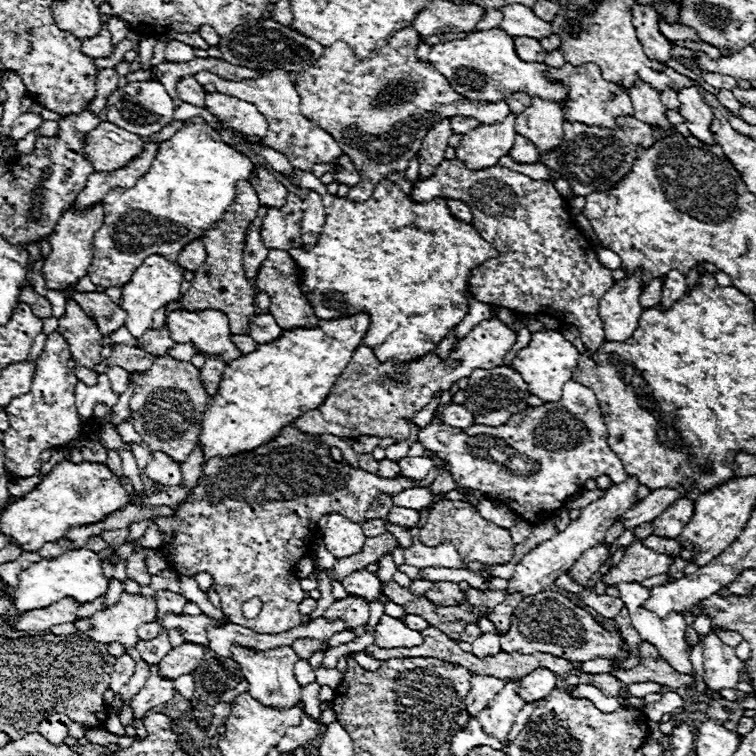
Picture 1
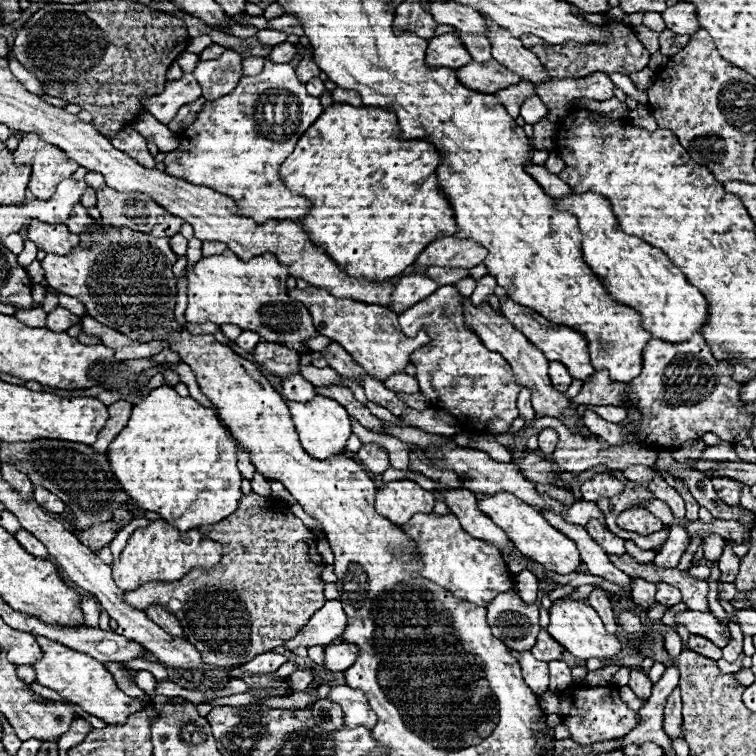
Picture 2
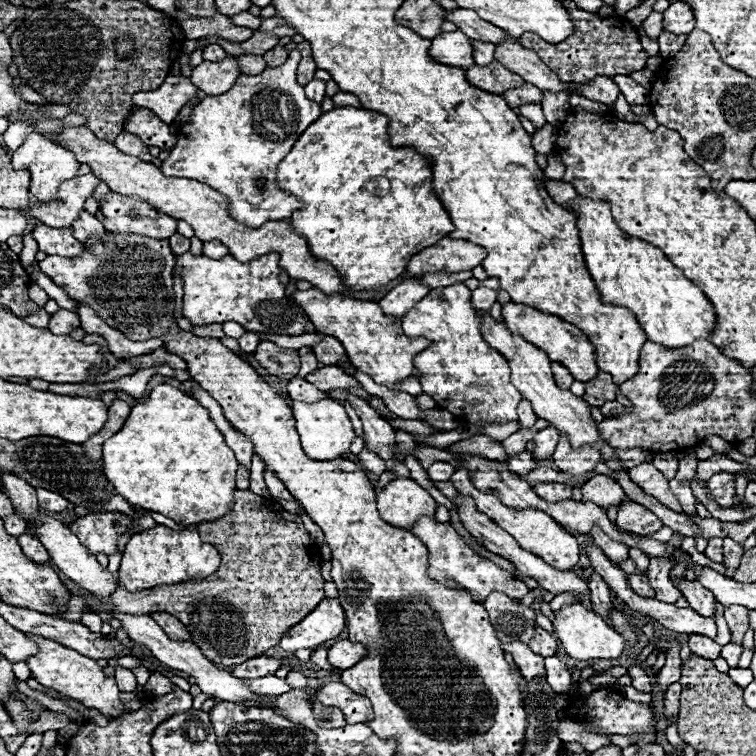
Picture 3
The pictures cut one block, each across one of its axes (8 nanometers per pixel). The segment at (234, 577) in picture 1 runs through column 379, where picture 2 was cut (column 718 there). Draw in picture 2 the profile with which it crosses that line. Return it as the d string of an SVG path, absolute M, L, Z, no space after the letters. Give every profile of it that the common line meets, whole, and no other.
M716 476L716 478L712 478L712 486L724 504L738 506L740 488L742 488L742 484L738 480L728 480L726 476Z

